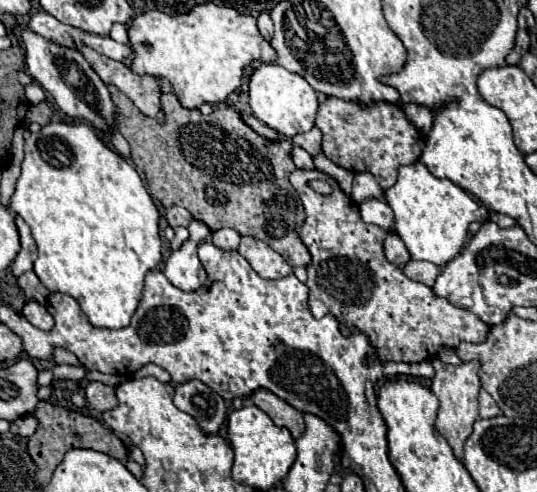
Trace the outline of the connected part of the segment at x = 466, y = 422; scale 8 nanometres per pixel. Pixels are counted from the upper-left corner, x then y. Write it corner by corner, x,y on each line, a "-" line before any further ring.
433,359
433,367
435,367
435,377
431,383
431,391
439,399
435,427
451,445
455,457
461,459
463,457
463,443
473,433
473,423
479,417
477,395
481,391
481,381
479,381
481,363
479,361
465,361
461,365
449,365
449,363
443,363
439,359

